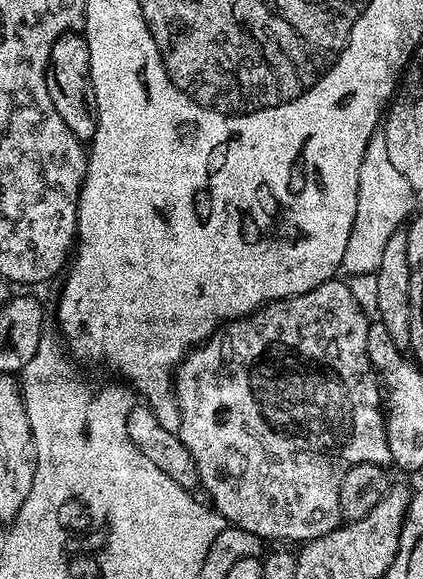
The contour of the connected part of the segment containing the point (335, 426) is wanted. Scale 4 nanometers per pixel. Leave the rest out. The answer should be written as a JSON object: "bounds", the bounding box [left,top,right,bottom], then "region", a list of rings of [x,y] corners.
{"bounds":[173,277,391,545],"region":[[[337,277],[331,278],[323,285],[315,285],[315,289],[307,293],[290,299],[277,299],[274,303],[265,304],[252,315],[246,315],[244,319],[235,319],[218,327],[175,368],[173,395],[181,414],[177,434],[181,436],[183,445],[187,445],[187,453],[191,453],[195,461],[200,486],[205,487],[206,493],[213,498],[212,506],[225,518],[226,524],[247,529],[247,533],[255,533],[262,541],[290,539],[296,545],[304,545],[310,539],[318,539],[331,533],[343,523],[339,509],[339,485],[343,481],[343,473],[360,463],[385,465],[391,460],[391,449],[387,445],[385,432],[383,391],[379,386],[377,372],[367,357],[367,333],[371,319],[359,305],[359,301],[351,297],[349,283],[340,283],[339,280]]]}

